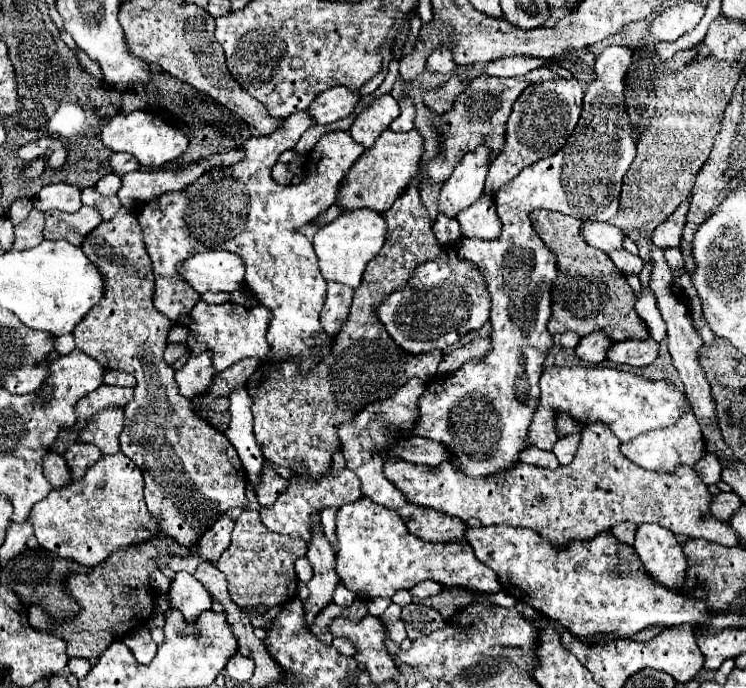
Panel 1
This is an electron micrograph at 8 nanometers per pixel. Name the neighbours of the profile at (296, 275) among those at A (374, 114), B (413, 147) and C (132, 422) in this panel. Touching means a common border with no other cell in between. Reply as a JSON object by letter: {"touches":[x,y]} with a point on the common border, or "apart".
{"A":{"touches":[356,140]},"B":{"touches":[345,176]},"C":{"touches":[152,268]}}

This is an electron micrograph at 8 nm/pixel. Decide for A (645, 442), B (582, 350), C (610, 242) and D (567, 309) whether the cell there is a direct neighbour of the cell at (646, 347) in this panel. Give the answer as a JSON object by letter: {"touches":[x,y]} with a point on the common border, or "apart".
{"A":"apart","B":{"touches":[608,350]},"C":"apart","D":{"touches":[631,339]}}

